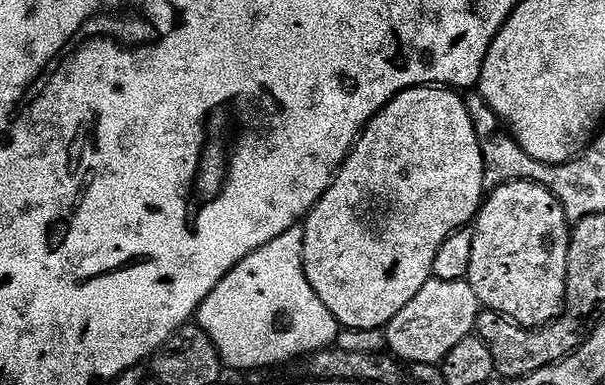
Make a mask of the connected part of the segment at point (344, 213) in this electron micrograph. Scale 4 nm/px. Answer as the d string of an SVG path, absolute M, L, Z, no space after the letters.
M413 86L411 90L404 90L396 95L381 112L366 125L358 141L354 143L347 154L338 173L334 176L334 182L324 192L324 196L314 205L304 220L306 231L304 232L304 272L308 276L308 284L324 300L328 312L336 316L339 327L350 330L378 330L381 331L394 317L428 284L434 273L436 264L436 252L440 252L440 244L452 236L454 230L469 227L478 216L478 210L484 201L484 160L480 152L480 144L476 140L476 128L472 124L472 116L468 116L466 99L461 93L450 88L437 86Z

